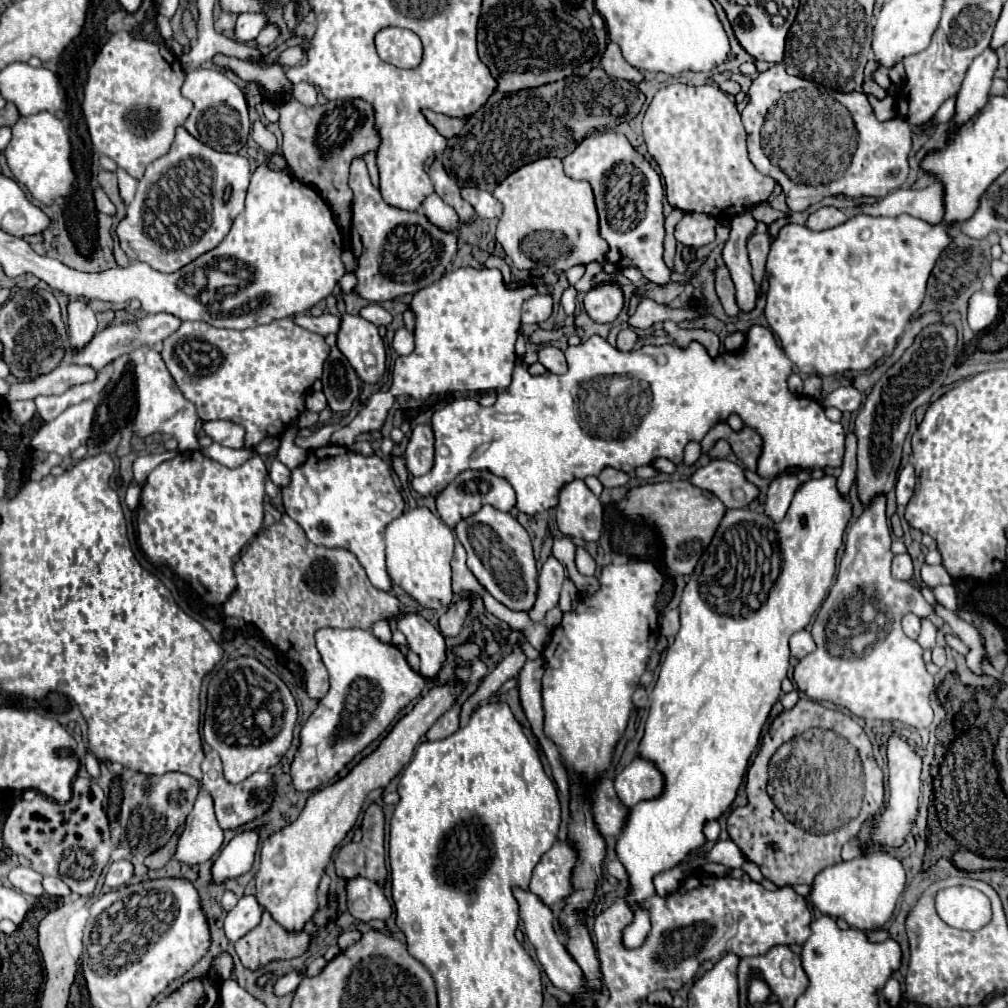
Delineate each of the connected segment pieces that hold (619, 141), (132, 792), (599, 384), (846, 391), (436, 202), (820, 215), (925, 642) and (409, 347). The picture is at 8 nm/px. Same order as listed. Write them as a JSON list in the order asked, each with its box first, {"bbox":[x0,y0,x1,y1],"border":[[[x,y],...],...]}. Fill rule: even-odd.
[{"bbox":[564,131,670,285],"border":[[[604,131],[590,133],[578,147],[564,157],[564,173],[570,179],[588,181],[594,191],[594,201],[600,217],[600,237],[608,243],[606,259],[620,269],[636,267],[642,275],[658,285],[670,281],[670,269],[662,261],[664,189],[660,175],[652,165],[630,145],[626,135]]]},{"bbox":[118,771,200,857],"border":[[[170,771],[160,777],[136,773],[134,777],[130,777],[128,783],[124,785],[124,801],[118,819],[122,827],[122,845],[128,847],[130,853],[136,857],[146,857],[154,853],[172,837],[176,827],[186,821],[188,813],[194,807],[198,791],[200,791],[198,779],[186,773]]]},{"bbox":[412,325,842,515],"border":[[[752,325],[748,329],[746,343],[740,351],[720,353],[716,357],[710,357],[706,347],[698,341],[692,341],[684,349],[676,343],[666,343],[644,345],[622,353],[600,335],[592,335],[576,347],[568,347],[566,361],[568,371],[564,375],[546,371],[544,375],[532,377],[524,367],[516,365],[510,387],[498,395],[492,407],[482,407],[473,398],[460,397],[435,410],[430,421],[436,439],[434,467],[430,473],[412,479],[414,491],[422,497],[438,497],[462,471],[490,469],[494,475],[508,479],[514,487],[516,509],[526,515],[536,515],[558,505],[558,491],[570,479],[586,479],[590,475],[598,477],[606,467],[630,475],[658,457],[670,459],[676,465],[682,463],[686,443],[702,441],[718,419],[726,421],[732,413],[740,415],[744,425],[762,437],[762,451],[756,469],[760,477],[772,479],[788,465],[826,469],[840,467],[842,463],[842,425],[830,421],[816,399],[788,389],[792,361],[778,347],[772,331],[762,325]]]},{"bbox":[820,387,862,411],"border":[[[840,387],[836,391],[832,391],[830,395],[822,397],[820,403],[824,407],[836,407],[840,411],[858,411],[862,405],[862,393],[854,387]]]},{"bbox":[422,193,458,231],"border":[[[432,193],[424,203],[422,203],[422,213],[438,227],[450,231],[450,229],[456,229],[458,227],[458,215],[456,211],[446,205],[436,193]]]},{"bbox":[806,207,848,231],"border":[[[820,207],[818,211],[814,211],[808,221],[806,221],[806,227],[812,229],[812,231],[822,231],[822,229],[830,229],[830,227],[836,227],[836,225],[842,225],[848,217],[836,209],[836,207]]]},{"bbox":[918,619,936,649],"border":[[[922,619],[922,631],[920,631],[918,643],[924,649],[934,649],[936,647],[936,627],[928,619]]]},{"bbox":[392,327,414,353],"border":[[[406,327],[398,329],[394,335],[392,347],[396,353],[412,353],[414,351],[414,335]]]}]

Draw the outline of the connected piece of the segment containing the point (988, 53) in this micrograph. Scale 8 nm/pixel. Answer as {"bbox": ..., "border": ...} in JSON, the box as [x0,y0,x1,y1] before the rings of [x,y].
{"bbox":[954,47,998,125],"border":[[[992,47],[984,49],[972,61],[972,65],[968,67],[968,73],[962,81],[962,87],[958,91],[954,125],[966,123],[966,119],[976,115],[986,105],[996,67],[998,67],[998,53]]]}

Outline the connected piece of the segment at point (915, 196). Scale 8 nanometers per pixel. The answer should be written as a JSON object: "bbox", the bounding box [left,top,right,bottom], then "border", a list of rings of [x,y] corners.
{"bbox":[854,183,944,223],"border":[[[934,183],[926,189],[896,189],[888,193],[884,199],[876,203],[860,203],[854,207],[856,213],[884,217],[884,215],[902,215],[908,213],[912,217],[924,219],[928,223],[938,223],[944,215],[942,211],[942,185]]]}

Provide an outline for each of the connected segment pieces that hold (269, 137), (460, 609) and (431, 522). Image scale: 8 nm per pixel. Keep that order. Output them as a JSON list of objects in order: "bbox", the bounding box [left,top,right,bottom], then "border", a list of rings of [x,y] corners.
[{"bbox":[252,121,278,153],"border":[[[256,121],[254,127],[252,127],[252,139],[268,153],[276,153],[278,151],[278,143],[276,143],[276,137],[260,123]]]},{"bbox":[438,601,468,637],"border":[[[468,601],[450,605],[450,609],[448,609],[448,611],[440,617],[440,621],[438,621],[440,633],[442,633],[444,637],[456,637],[456,635],[460,633],[462,623],[464,623],[466,611],[468,611]]]},{"bbox":[386,507,454,609],"border":[[[416,507],[402,513],[386,527],[386,565],[390,579],[426,609],[442,609],[452,603],[450,561],[454,555],[454,531],[430,509]]]}]

